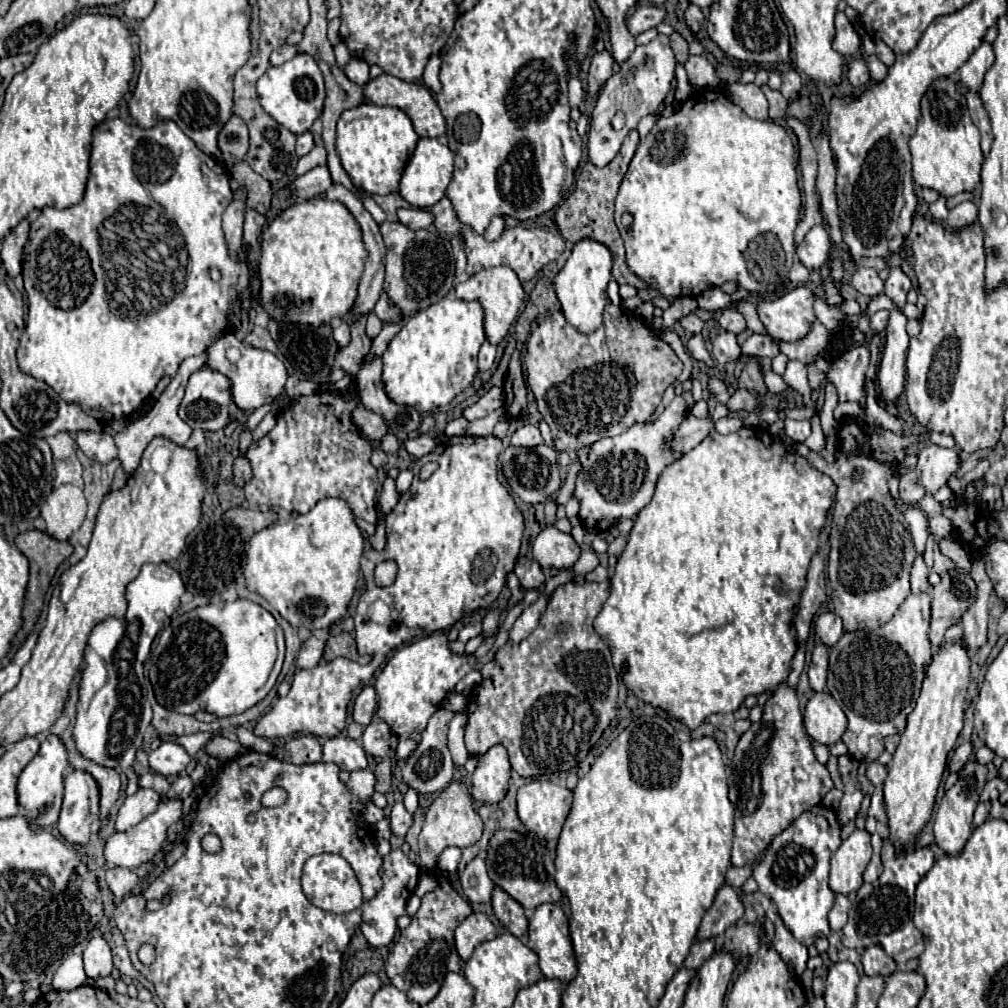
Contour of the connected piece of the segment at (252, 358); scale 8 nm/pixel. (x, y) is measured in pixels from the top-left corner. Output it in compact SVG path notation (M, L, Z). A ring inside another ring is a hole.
M223 334L215 344L207 348L207 354L209 354L207 368L231 378L233 400L245 412L253 412L263 404L271 404L275 398L279 398L279 394L285 388L285 380L287 380L285 364L275 354L247 346L241 340L237 340L233 334Z

